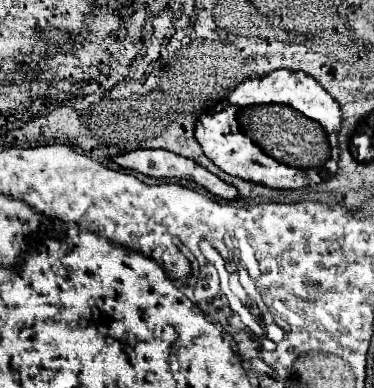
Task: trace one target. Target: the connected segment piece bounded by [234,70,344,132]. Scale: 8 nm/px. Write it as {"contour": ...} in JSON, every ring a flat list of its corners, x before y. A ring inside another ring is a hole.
{"contour":[[276,70,276,72,272,72,272,74,264,76,264,78,250,78,250,80,246,80,244,84,240,84,234,90,234,94,236,92,238,92,238,98,236,98,238,102,250,102,248,94,258,94,256,102,260,102,260,104,286,104,286,106,292,106,292,108,296,108,296,106,320,106,320,112,324,112,324,114,316,122,322,124,322,128,326,132,338,132,342,128,342,120,344,118,342,118,340,104,312,76,308,76,304,72],[242,94,244,94,244,98,242,98]]}

